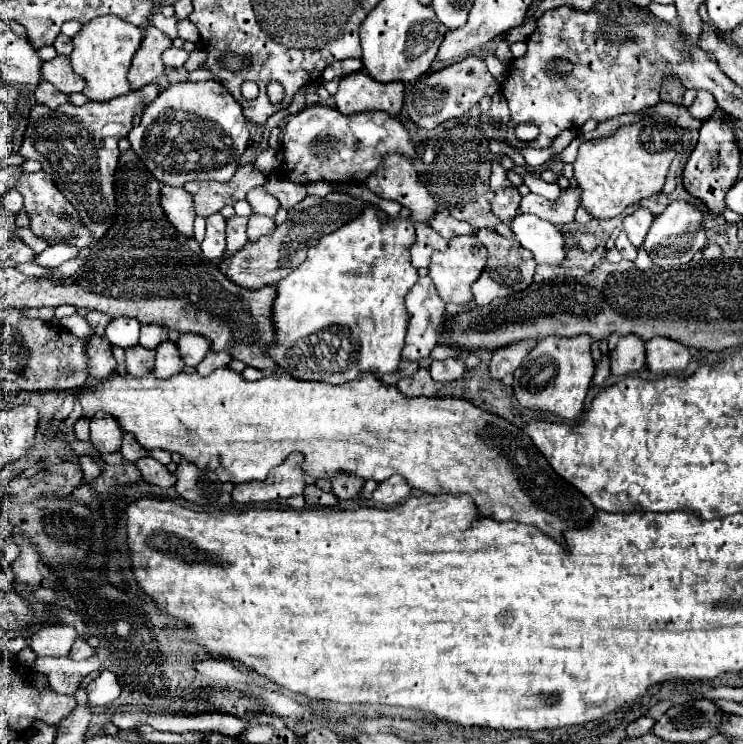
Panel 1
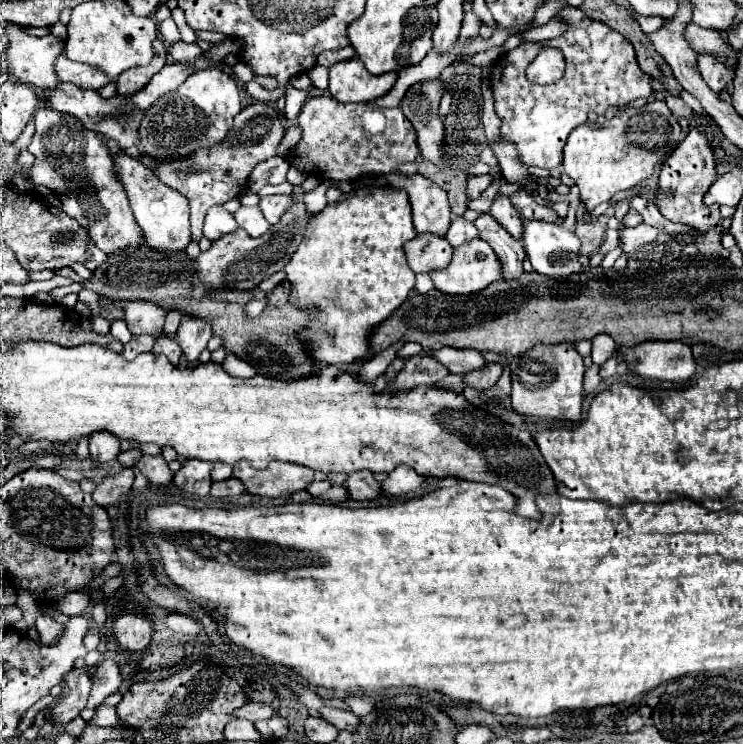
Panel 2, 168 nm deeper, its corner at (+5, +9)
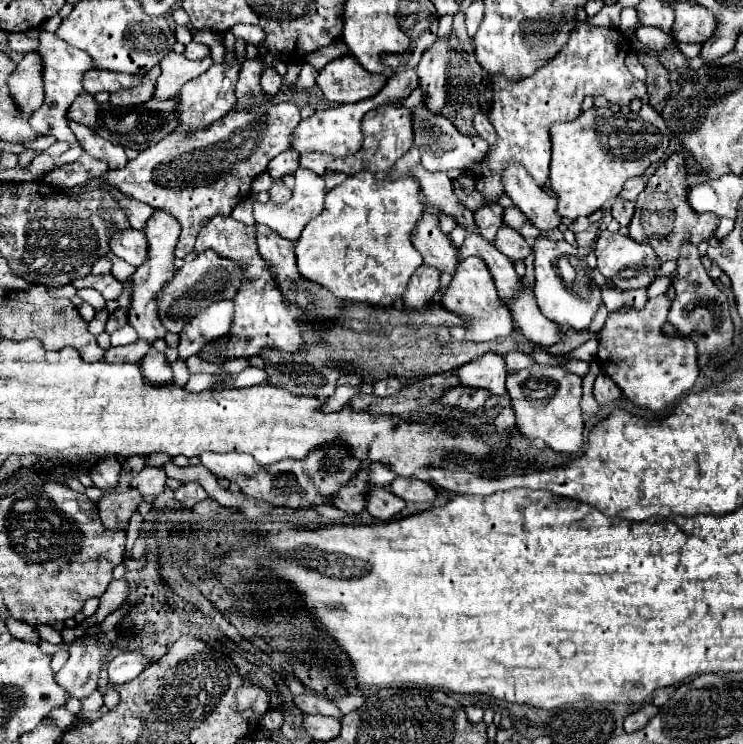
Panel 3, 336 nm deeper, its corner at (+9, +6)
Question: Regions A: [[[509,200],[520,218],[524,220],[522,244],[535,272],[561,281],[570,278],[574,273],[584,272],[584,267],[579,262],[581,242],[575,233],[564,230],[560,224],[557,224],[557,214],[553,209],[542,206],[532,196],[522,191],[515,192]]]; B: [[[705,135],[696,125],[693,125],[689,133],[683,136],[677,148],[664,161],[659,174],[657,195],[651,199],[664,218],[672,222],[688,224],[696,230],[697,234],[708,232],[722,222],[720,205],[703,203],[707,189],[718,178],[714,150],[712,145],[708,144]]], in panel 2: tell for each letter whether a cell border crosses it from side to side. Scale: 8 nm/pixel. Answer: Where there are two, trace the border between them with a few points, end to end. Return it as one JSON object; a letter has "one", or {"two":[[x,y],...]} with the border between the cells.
{"A":{"two":[[524,221],[547,220],[556,223]]},"B":"one"}

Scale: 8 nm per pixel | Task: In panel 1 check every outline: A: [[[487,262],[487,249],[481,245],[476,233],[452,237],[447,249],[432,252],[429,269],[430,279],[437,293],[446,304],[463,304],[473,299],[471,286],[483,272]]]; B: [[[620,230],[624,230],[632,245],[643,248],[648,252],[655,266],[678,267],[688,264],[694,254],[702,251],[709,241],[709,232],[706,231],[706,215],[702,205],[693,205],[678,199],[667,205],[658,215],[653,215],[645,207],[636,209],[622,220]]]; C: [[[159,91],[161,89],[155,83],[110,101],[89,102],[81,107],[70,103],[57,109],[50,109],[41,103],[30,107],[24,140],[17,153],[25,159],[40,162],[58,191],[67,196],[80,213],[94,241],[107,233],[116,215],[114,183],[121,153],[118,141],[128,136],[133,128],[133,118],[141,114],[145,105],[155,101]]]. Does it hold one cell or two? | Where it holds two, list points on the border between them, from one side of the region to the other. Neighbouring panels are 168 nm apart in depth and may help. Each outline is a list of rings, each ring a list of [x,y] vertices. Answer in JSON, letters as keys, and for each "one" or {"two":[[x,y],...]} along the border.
{"A":"one","B":{"two":[[655,216],[643,238],[642,247]]},"C":"one"}

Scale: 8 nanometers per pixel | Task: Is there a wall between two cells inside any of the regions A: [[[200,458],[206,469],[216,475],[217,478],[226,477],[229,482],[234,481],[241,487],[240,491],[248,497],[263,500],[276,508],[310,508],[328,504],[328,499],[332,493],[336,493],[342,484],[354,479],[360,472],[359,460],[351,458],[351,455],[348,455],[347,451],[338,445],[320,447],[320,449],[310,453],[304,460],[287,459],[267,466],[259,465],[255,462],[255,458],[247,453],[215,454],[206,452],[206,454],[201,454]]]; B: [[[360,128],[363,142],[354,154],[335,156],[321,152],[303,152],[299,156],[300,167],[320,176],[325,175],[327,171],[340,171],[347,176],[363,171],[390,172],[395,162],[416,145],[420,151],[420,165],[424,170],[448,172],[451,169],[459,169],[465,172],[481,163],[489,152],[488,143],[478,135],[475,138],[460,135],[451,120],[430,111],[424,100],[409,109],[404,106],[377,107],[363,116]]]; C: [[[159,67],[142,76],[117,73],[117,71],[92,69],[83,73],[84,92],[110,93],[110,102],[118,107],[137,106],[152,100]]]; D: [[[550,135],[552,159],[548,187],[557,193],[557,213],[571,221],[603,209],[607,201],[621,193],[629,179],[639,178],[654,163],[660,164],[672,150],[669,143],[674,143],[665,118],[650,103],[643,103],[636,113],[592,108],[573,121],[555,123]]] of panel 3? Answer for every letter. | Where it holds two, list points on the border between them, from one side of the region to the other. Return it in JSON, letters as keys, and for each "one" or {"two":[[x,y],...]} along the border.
{"A":"one","B":{"two":[[411,108],[412,126],[414,144]]},"C":{"two":[[141,76],[139,81],[129,88],[110,93]]},"D":"one"}

